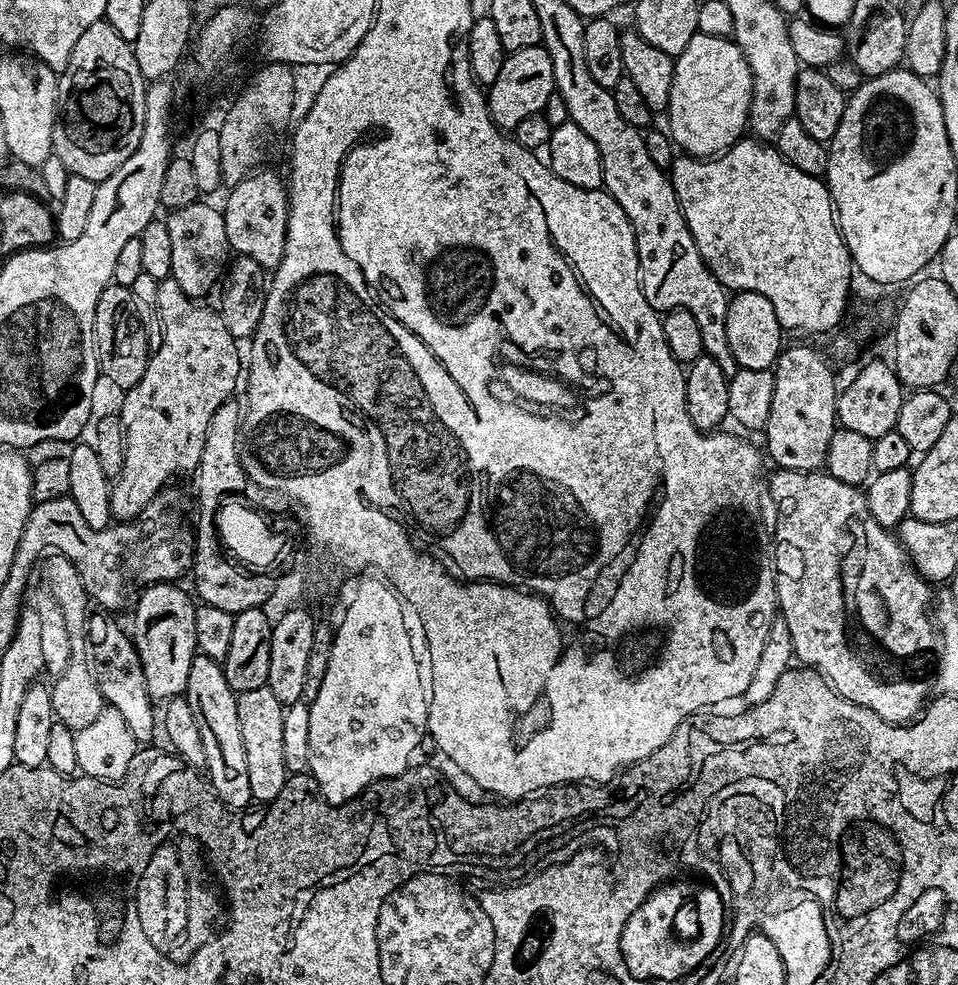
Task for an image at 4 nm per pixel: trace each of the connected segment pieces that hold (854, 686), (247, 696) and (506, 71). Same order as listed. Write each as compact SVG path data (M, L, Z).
M781 468L779 470L773 471L772 476L772 500L776 503L776 528L774 524L774 533L773 533L773 569L776 572L776 603L778 605L779 615L786 622L786 626L790 630L790 638L792 639L792 651L794 653L795 659L799 661L801 665L816 669L819 675L823 676L829 684L832 685L832 689L835 690L839 696L846 698L850 702L854 702L858 706L865 708L877 721L883 722L888 726L904 726L909 722L917 719L921 715L922 709L925 707L926 701L929 699L930 693L934 688L934 661L937 659L938 652L938 628L934 623L933 617L929 615L928 612L928 603L932 600L932 592L930 589L929 581L925 580L919 572L916 571L916 568L912 564L912 560L908 556L908 551L904 549L904 545L900 543L899 539L889 529L884 528L877 522L874 518L874 514L870 514L870 508L864 497L864 492L861 491L857 485L854 484L843 484L838 482L838 478L834 478L830 475L825 475L823 471L817 470L814 472L791 472L789 468Z
M268 687L246 690L236 697L238 727L242 730L242 746L246 746L246 770L250 770L250 790L256 802L279 800L282 786L287 782L284 751L282 750L282 718L285 705L274 698Z
M543 43L522 46L522 50L514 50L505 55L502 70L498 70L498 78L494 78L494 82L487 89L488 112L497 128L513 130L522 118L543 112L550 94L554 91L554 62L550 62L550 54Z

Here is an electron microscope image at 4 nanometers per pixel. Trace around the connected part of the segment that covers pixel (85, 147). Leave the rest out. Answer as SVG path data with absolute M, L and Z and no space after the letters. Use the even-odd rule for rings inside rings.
M103 19L94 22L74 46L66 70L59 73L56 81L58 98L56 99L56 117L54 118L54 138L52 151L62 158L62 166L68 173L97 182L110 178L118 166L138 147L146 121L147 87L142 70L138 70L138 58L134 58L132 44L114 26Z

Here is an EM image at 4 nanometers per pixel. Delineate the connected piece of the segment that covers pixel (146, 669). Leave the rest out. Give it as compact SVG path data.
M152 582L134 600L136 617L132 620L130 635L142 662L142 674L146 674L146 690L156 702L167 702L184 695L186 678L190 678L190 662L198 655L194 638L197 605L192 604L193 597L188 597L180 586L176 582Z

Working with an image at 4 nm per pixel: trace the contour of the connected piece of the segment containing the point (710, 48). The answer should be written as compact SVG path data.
M697 32L675 62L666 113L666 132L673 145L681 153L701 158L727 152L745 135L752 105L752 75L742 50L735 39Z

